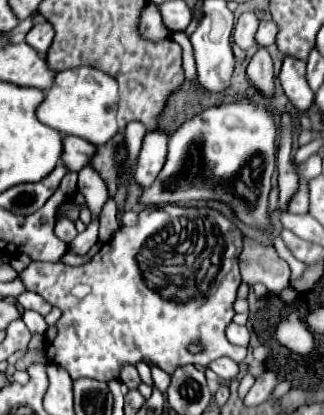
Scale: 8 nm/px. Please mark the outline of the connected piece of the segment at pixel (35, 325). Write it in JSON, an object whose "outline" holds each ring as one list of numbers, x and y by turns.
{"outline":[[24,311,22,321,26,323,26,327,28,327,30,333,44,333,46,327,48,327,46,321,44,321,44,317,40,313,36,313,36,311]]}

